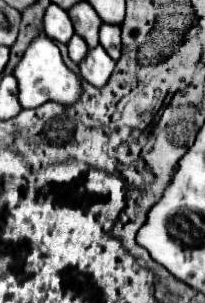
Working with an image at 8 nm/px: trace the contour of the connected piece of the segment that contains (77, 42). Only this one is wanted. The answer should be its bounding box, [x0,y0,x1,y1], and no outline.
[68,35,88,63]

